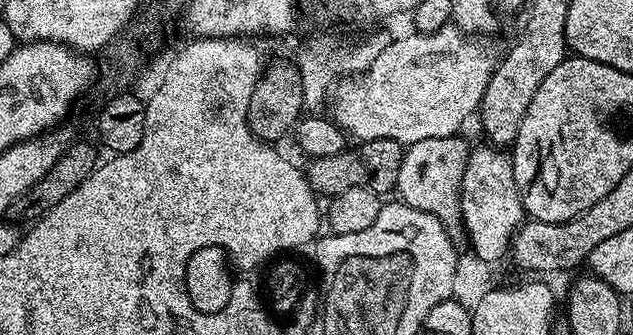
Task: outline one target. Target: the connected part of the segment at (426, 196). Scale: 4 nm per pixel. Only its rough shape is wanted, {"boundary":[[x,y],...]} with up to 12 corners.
{"boundary":[[471,142],[408,143],[396,197],[467,238],[461,181]]}

